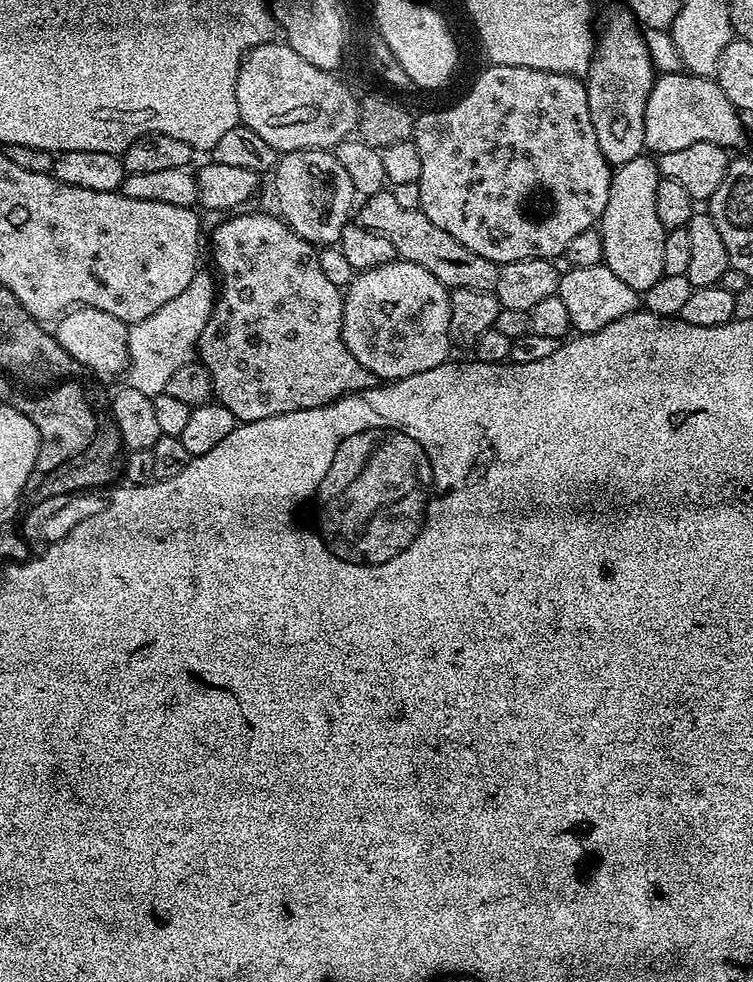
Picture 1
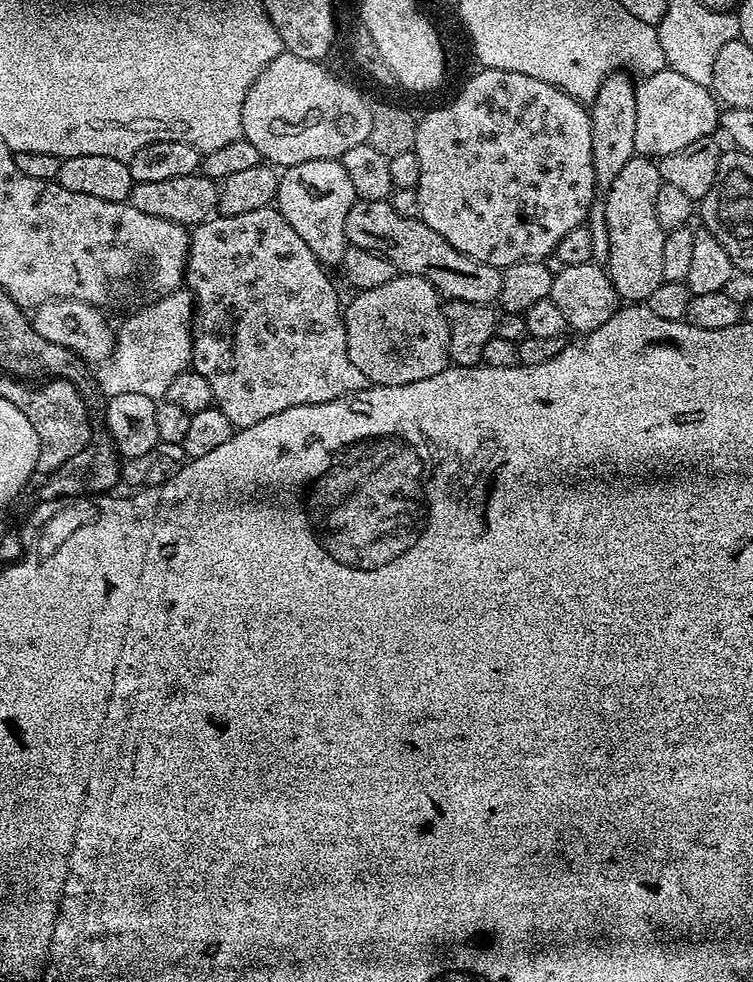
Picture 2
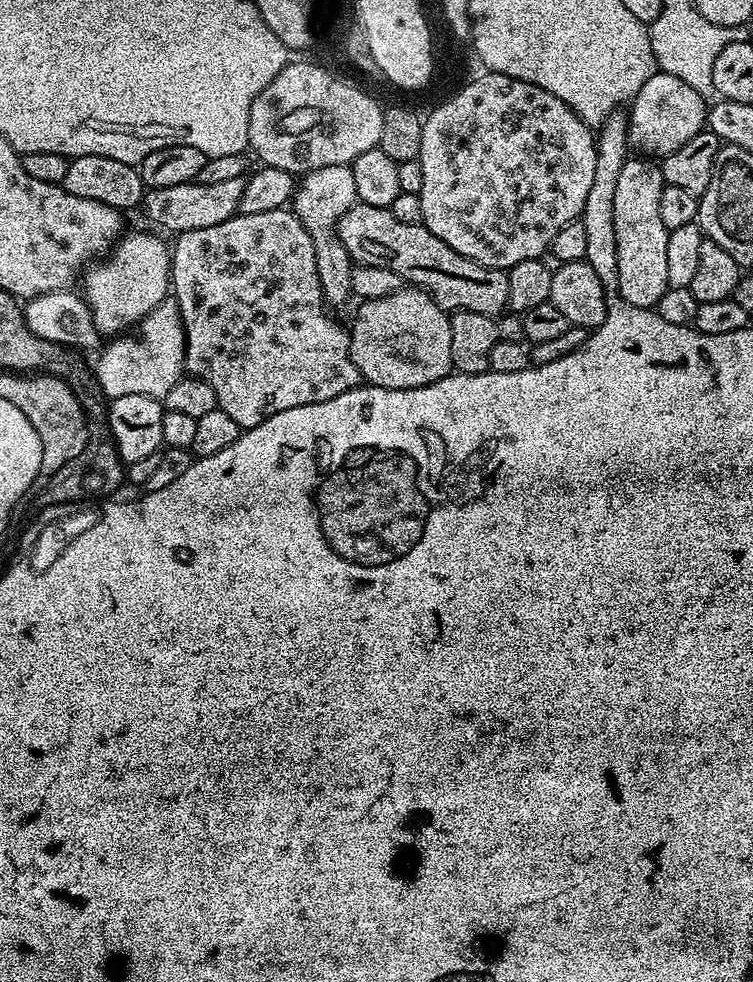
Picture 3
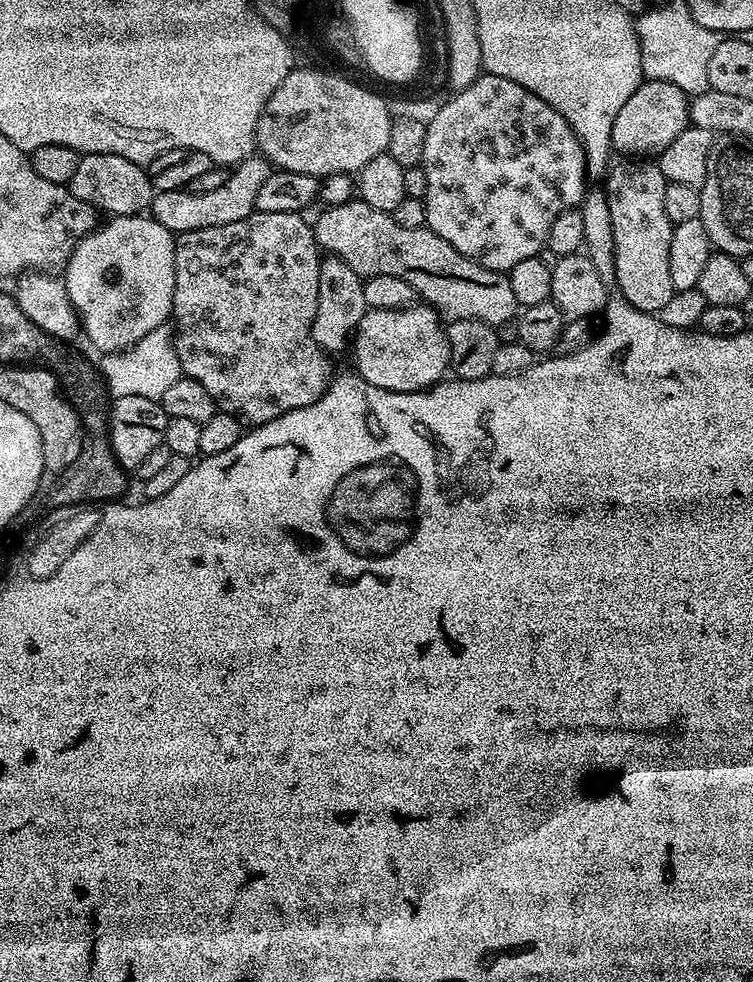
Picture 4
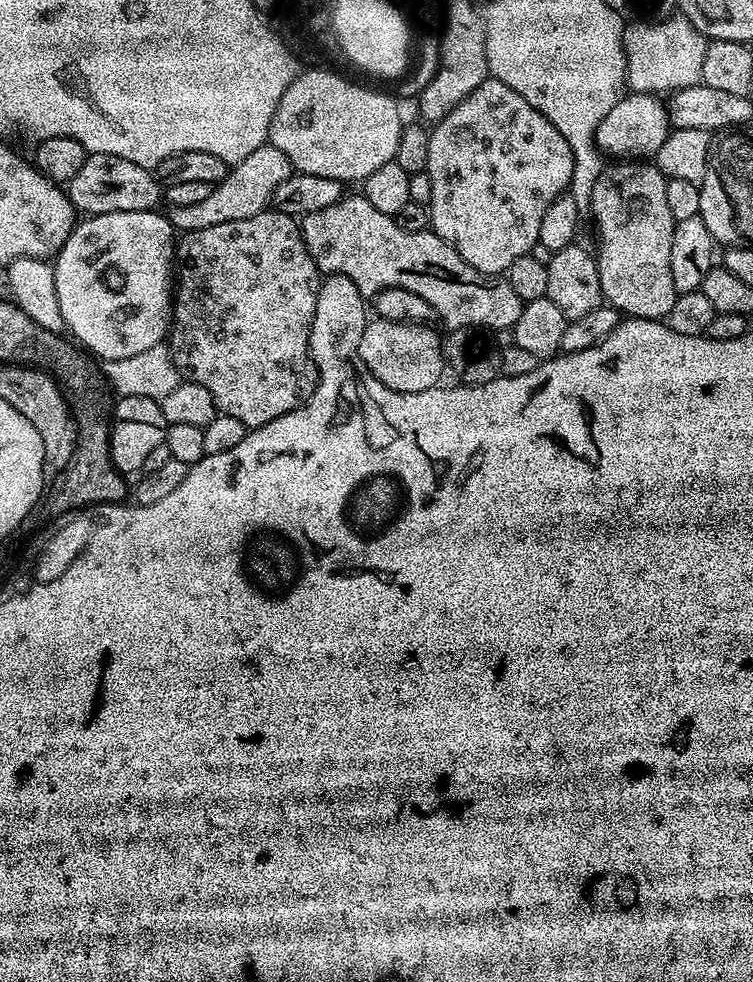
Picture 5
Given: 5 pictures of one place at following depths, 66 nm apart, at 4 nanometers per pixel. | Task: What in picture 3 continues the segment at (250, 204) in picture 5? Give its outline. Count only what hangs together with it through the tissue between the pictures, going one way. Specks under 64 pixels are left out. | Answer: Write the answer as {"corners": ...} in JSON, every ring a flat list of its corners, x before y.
{"corners":[[245,177,227,179,214,185,198,183,182,186,162,186,145,191,142,201,142,212,157,229,165,228,171,234,189,232,190,230,206,230,206,226,218,226,218,222,226,222,240,212,240,199,244,193]]}

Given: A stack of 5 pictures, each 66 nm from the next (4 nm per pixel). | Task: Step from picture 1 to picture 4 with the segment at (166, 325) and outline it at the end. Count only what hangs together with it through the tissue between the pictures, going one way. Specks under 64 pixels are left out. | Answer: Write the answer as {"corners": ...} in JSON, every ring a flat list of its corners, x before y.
{"corners":[[167,327,155,328,146,334,133,348,124,352,110,352,99,361,100,375,104,377,104,385,108,387,113,397,141,396,151,400,159,400,166,389,174,386,182,375,178,354,176,353,176,341,173,333]]}

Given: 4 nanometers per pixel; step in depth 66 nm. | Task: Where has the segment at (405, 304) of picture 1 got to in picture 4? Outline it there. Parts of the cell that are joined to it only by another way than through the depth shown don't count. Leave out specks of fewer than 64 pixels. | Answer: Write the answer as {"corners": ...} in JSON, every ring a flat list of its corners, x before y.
{"corners":[[420,302,411,308,374,308,365,312,350,344,356,355,355,375,370,382,370,386,391,392,423,392,441,383,450,368,448,333,441,320,435,308]]}

